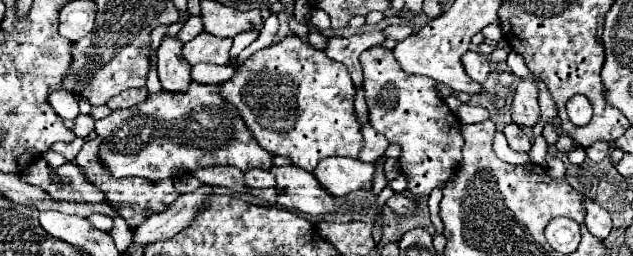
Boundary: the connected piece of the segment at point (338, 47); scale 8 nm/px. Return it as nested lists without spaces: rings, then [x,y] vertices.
[[[378,30],[364,32],[364,34],[354,34],[354,36],[348,36],[348,38],[332,36],[332,38],[328,38],[328,44],[326,44],[324,52],[332,60],[346,64],[354,85],[361,88],[363,85],[363,71],[360,55],[372,46],[380,46],[384,40],[386,40],[384,34],[378,32]]]

